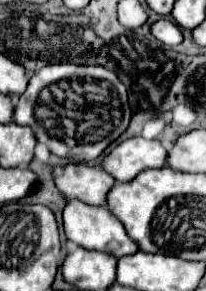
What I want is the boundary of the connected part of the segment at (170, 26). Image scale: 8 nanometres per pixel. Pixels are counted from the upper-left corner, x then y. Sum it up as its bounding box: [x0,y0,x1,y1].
[150,18,182,46]

